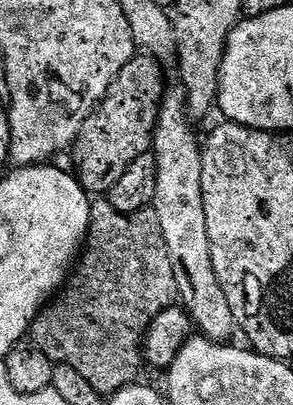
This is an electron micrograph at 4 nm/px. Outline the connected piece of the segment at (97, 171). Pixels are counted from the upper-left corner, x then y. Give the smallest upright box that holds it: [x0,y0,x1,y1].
[71,53,167,196]

